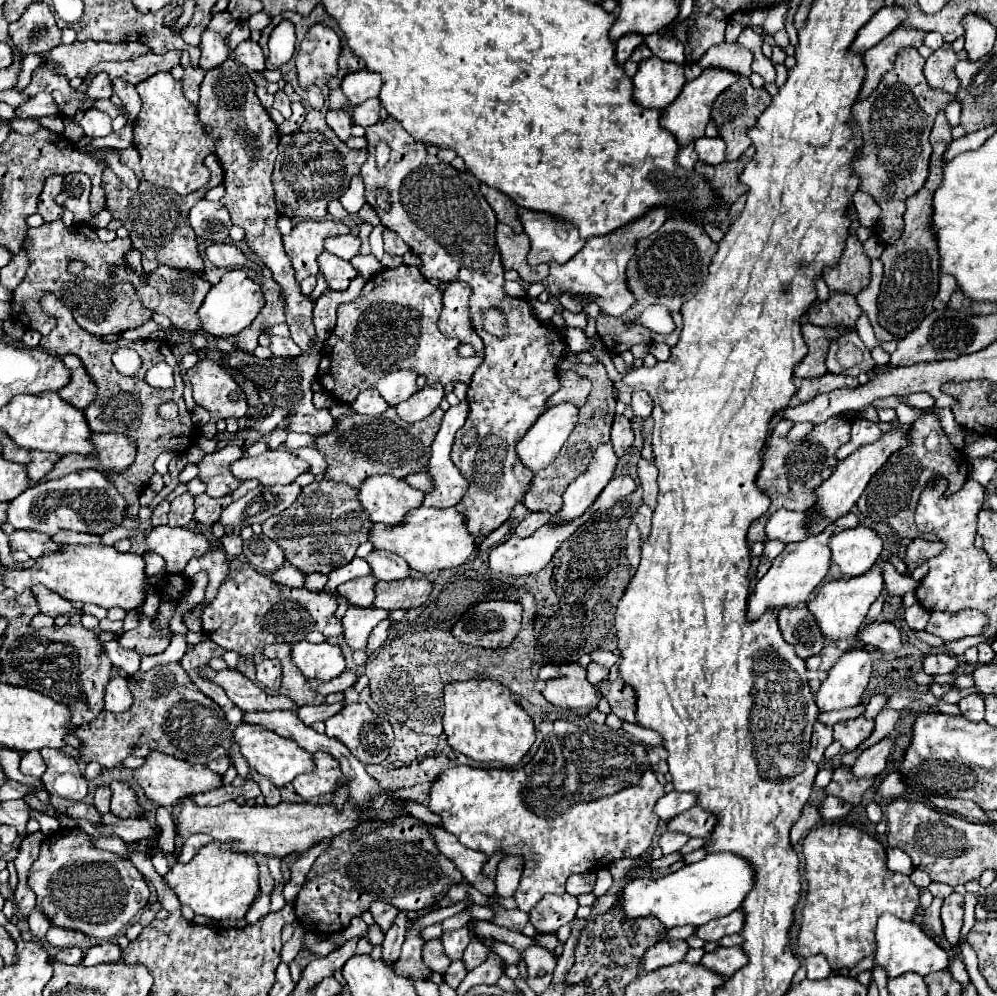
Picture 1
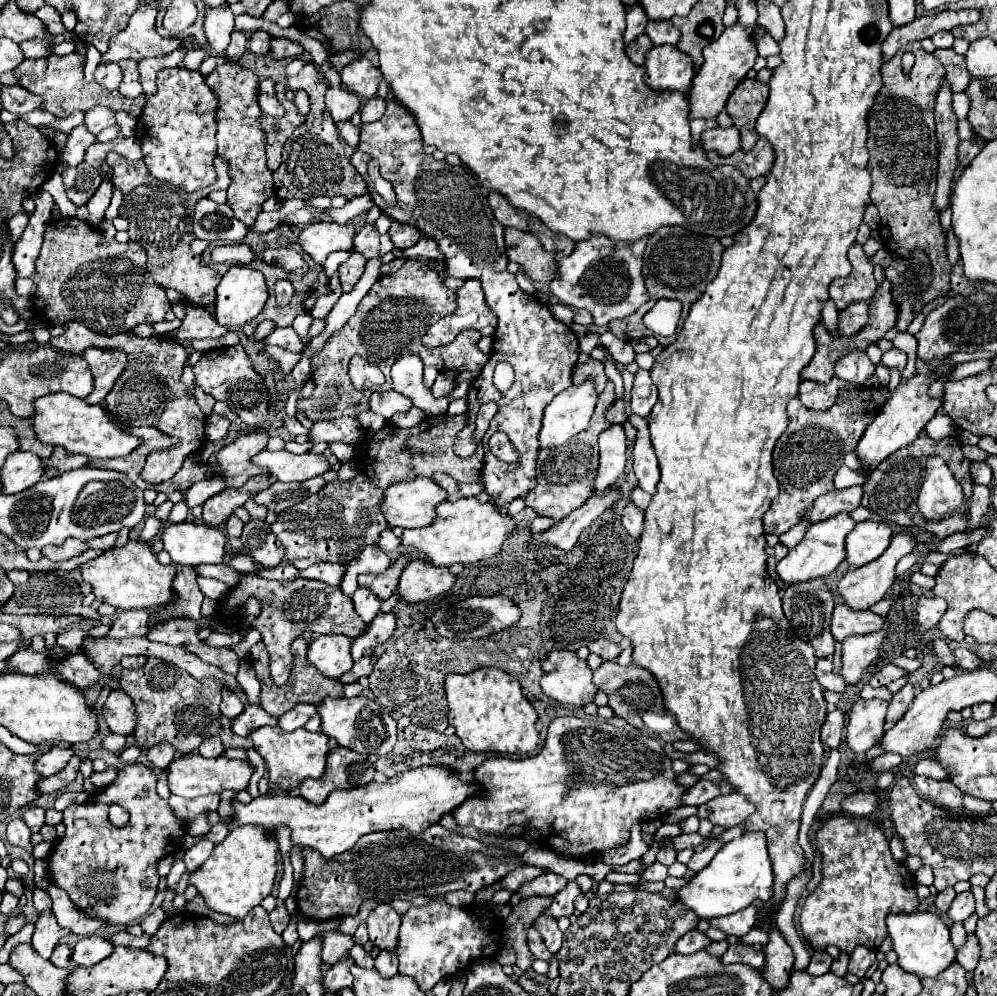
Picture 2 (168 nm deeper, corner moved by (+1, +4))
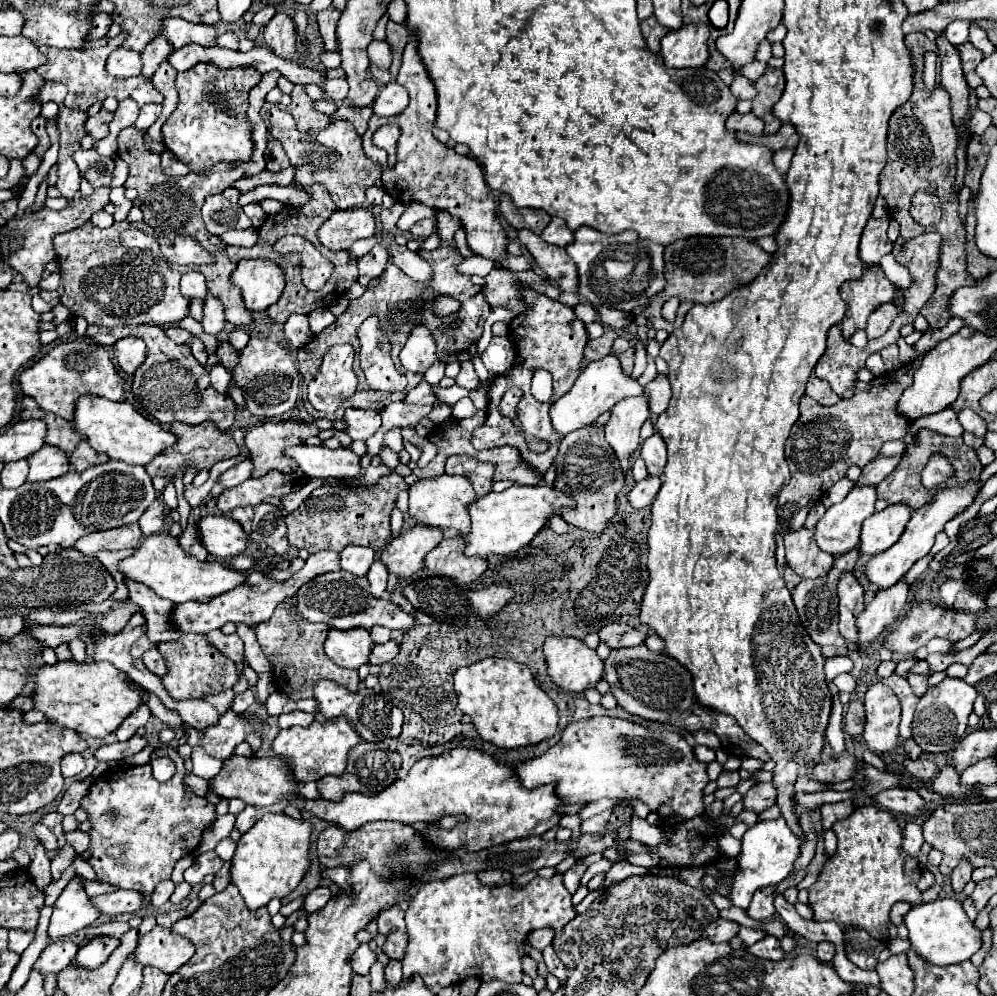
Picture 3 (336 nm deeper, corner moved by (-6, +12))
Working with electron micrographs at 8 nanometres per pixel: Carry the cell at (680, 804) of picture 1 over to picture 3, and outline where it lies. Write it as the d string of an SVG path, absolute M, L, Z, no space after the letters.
M723 770L723 772L719 774L719 778L717 778L717 788L733 788L733 786L737 786L739 780L741 780L741 778L739 778L739 772Z

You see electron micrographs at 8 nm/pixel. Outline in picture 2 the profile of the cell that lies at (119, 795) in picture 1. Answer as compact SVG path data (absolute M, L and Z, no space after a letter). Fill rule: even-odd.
M134 762L126 764L120 772L118 778L106 786L104 790L96 792L90 796L88 802L84 804L70 804L64 810L64 826L66 834L60 838L48 858L48 868L50 868L50 878L52 882L66 890L72 902L86 910L90 916L98 916L106 924L130 924L138 918L142 918L150 906L152 900L158 892L158 862L168 856L170 852L176 852L182 844L182 838L186 834L186 824L184 820L176 818L172 812L168 800L162 800L156 792L156 774L152 772L150 766ZM112 804L118 804L126 810L130 810L130 824L126 828L116 828L108 820L108 808Z

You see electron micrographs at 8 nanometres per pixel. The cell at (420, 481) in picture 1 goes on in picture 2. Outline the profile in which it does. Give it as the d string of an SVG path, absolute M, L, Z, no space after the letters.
M438 472L438 474L432 476L432 480L434 480L436 484L440 484L440 486L448 492L450 498L458 498L458 496L460 496L460 484L458 484L452 476L448 476L448 474L440 474L440 472Z

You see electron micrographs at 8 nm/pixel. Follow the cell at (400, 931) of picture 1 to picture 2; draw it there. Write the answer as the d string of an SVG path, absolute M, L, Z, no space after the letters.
M380 952L376 958L376 970L384 978L392 978L398 974L398 958L394 952Z

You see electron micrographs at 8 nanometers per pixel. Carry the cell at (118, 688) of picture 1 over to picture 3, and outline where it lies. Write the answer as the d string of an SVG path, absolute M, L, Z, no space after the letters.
M139 704L139 708L133 710L133 712L121 722L121 726L115 730L117 740L129 740L139 728L143 728L143 726L147 724L149 716L151 716L151 712L149 712L147 704Z

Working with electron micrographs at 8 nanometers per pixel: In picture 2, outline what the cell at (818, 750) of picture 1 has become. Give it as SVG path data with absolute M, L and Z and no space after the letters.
M836 708L826 716L826 722L822 726L822 742L830 748L838 748L842 742L842 730L844 730L844 712Z

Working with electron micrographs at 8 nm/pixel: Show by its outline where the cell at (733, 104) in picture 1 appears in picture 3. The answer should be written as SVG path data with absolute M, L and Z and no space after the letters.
M767 68L753 86L757 90L757 96L753 98L753 114L765 122L765 134L775 134L781 122L771 116L771 106L779 100L777 90L779 94L783 92L783 72L777 68Z

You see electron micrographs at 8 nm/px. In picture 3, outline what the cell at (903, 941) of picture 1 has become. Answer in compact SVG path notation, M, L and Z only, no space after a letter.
M937 898L927 904L911 906L903 920L909 930L909 942L913 950L929 964L959 964L963 960L969 960L981 948L981 932L965 916L961 902L957 898Z

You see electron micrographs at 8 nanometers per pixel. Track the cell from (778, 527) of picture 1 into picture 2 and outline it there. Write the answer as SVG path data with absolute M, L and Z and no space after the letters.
M862 486L828 492L814 502L814 506L806 512L804 520L820 522L830 516L836 516L838 512L852 512L860 506L860 500L862 500Z

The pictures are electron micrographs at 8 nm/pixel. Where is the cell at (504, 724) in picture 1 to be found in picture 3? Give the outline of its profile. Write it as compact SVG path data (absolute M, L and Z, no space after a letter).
M483 658L455 672L455 694L459 710L471 716L481 740L497 748L519 748L547 740L557 730L557 706L535 684L527 664L503 658Z

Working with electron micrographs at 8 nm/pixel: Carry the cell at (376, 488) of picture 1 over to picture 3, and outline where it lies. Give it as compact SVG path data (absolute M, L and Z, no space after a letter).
M441 474L427 480L417 480L415 484L409 486L409 514L425 526L455 528L457 532L467 534L471 528L467 504L471 504L471 500L477 500L477 494L473 492L471 484L467 484L467 478L463 476Z

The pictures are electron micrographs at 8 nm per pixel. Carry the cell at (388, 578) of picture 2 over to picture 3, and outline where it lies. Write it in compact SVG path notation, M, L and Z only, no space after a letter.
M413 526L409 532L393 538L381 554L387 572L397 578L411 578L423 568L423 558L443 540L443 532L431 526Z

